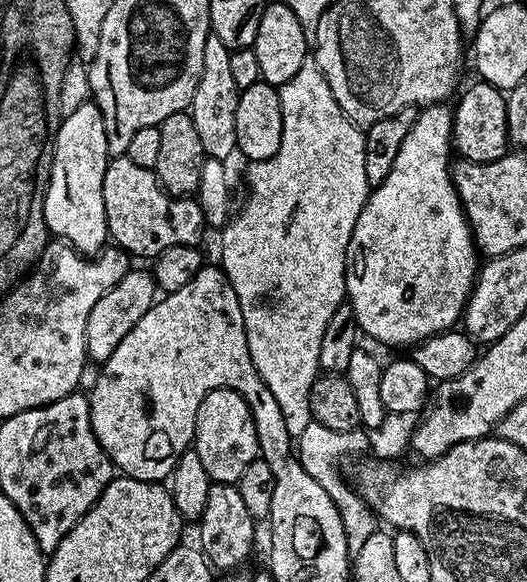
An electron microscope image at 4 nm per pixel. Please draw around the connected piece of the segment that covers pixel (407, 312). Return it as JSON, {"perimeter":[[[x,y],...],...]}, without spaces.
{"perimeter":[[[446,103],[425,106],[396,154],[388,179],[371,188],[360,219],[356,219],[356,227],[352,227],[352,239],[348,239],[346,252],[346,301],[356,315],[359,330],[382,345],[414,347],[438,333],[453,330],[474,290],[480,250],[466,222],[454,180],[450,178],[453,136],[451,106]]]}

